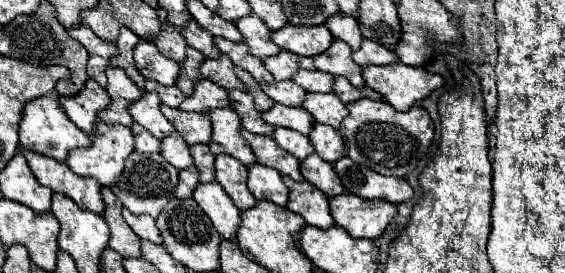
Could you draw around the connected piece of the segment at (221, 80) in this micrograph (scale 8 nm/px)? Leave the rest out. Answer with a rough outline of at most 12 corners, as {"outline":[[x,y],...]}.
{"outline":[[224,54],[200,64],[202,78],[226,90],[244,90]]}

